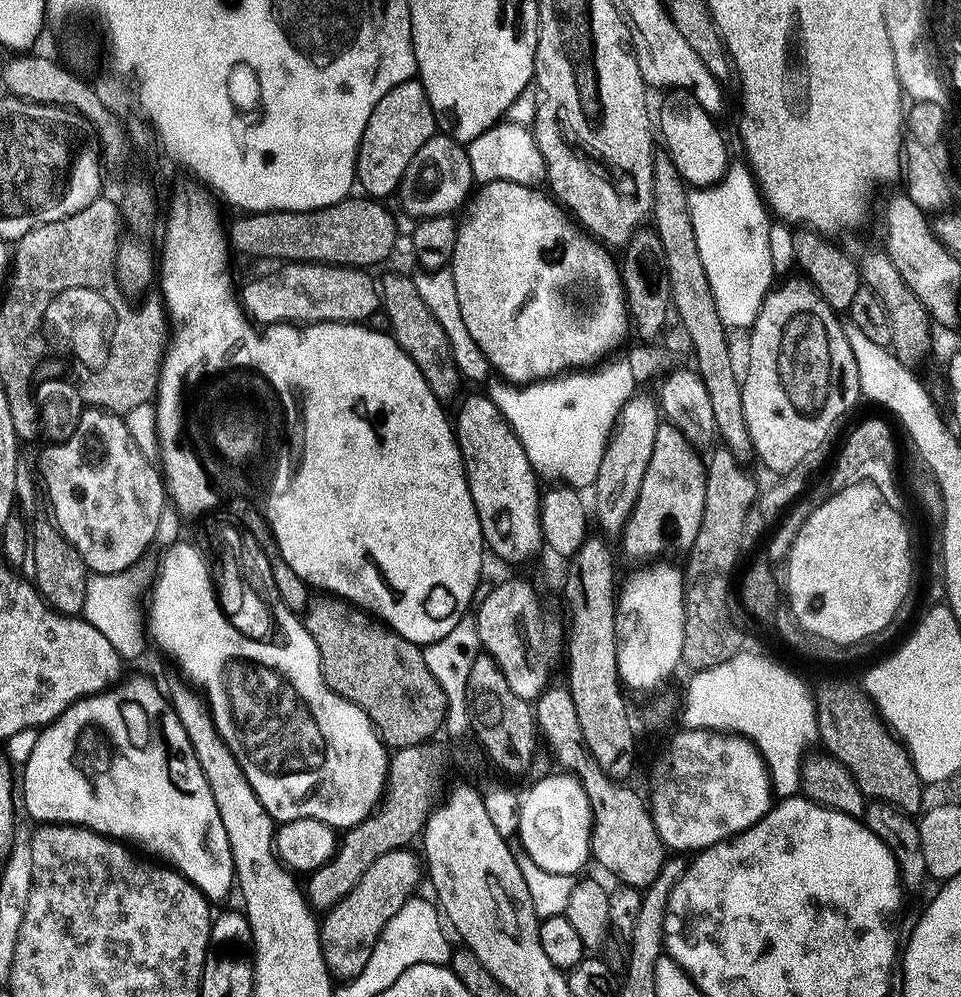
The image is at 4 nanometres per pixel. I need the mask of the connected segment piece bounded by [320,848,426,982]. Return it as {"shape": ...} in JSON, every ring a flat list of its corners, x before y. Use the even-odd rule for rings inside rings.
{"shape":[[408,848,378,858,370,866,357,888,323,917,320,941,324,943,324,961,333,977,341,981,356,980,370,966,370,958,386,930,386,926,413,899,416,887,426,876,421,857]]}

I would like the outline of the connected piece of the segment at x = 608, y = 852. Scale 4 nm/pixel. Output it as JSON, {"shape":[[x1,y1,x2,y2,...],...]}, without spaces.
{"shape":[[549,687,539,700,535,701,534,711,536,713,536,723,539,731,548,739,548,744,552,747,552,752,556,755,556,760,561,764,565,773,571,774,584,785,586,794,592,803,592,855,595,863,600,863,608,872,613,872,624,884,629,884,632,888,646,890,662,874,664,864,670,859,669,849,665,848,664,840,658,834,655,819,650,811,649,805,636,792,624,788,623,783,617,782,611,776,607,776,604,771,596,765,586,745,584,745,584,735,582,726,578,722,578,710,574,706,574,698,567,687]]}

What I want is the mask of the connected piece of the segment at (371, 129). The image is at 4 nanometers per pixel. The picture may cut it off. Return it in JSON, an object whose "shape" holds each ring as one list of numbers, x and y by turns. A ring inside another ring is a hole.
{"shape":[[419,79,407,80,402,86,390,90,390,94,386,94,386,98,378,102,360,143,360,153,356,159,356,179,359,187,364,187,363,195,381,202,387,201,387,196,395,197,411,162,436,135,436,115]]}

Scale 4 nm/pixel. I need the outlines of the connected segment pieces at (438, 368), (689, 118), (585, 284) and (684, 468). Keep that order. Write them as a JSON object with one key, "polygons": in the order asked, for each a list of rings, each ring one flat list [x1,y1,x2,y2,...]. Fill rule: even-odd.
{"polygons":[[[388,276,384,284,382,280,382,312,383,315,388,315,388,324,392,327,390,329,392,339,418,366,432,393,442,402,454,399,456,391,459,390,460,384,462,385,462,377,455,364,450,338,439,324,438,318,422,300,412,276]],[[672,90,665,96,668,97,665,98,660,112,658,108,658,132,659,135,660,132,664,135,664,144,668,147,665,148,667,155,671,156,674,166,678,170,678,174,685,185,691,186,693,189,715,187,723,180,730,165,728,144,724,141,723,134,716,129,717,121,699,105,698,101,689,92]],[[494,181,492,184,485,184,481,187,471,197,470,203,467,205,466,213,468,212,468,217,465,220,462,220,460,224,460,233,458,234,458,246,456,247,456,253,454,254,454,258,452,259,450,265,450,275,453,280,453,286,457,292,457,300,458,306,461,307,461,318,462,322,466,324,466,329,470,330,471,338,478,344,478,346,482,350,482,354,485,355,485,358,491,364,491,367,501,372,499,374,505,381,507,381,511,385,517,386,525,386,535,384,537,381,545,381,551,380,553,377,558,377,561,374,571,373,573,370,588,370,591,369,593,366,599,365,601,361,605,359,603,358,607,352,612,352,615,350,616,347,619,346,620,343,623,342,624,339,627,338,628,334,630,336,630,315,628,311,628,300,625,296,624,292,624,284,623,278,621,276,621,269,618,267,617,261,616,264,612,261,613,253,609,251,607,247,601,241,591,237,588,235,585,229,581,228,579,224,576,223,575,219,551,195,545,194,543,196,542,191,537,190,535,187,528,187,526,185,516,185,511,184,508,181],[520,240,528,240,528,245,520,244]],[[671,424,660,426,638,503,620,542,630,559,659,559,660,554,669,550,671,536,675,548,682,550,681,553,692,550,702,528,708,493,705,461,701,461,692,451,693,447,677,427]]]}

